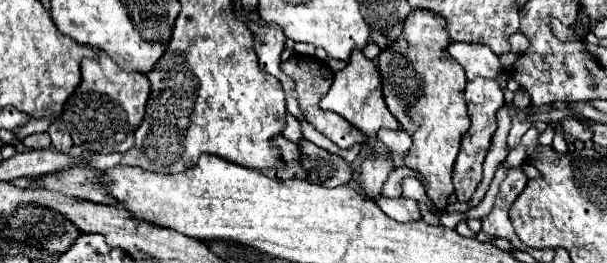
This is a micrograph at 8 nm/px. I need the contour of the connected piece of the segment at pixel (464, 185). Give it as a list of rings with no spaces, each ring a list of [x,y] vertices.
[[[478,77],[474,81],[468,81],[468,85],[466,85],[466,103],[468,103],[468,115],[470,115],[472,125],[462,137],[460,153],[454,163],[454,173],[452,173],[454,193],[456,193],[458,201],[470,201],[472,193],[476,191],[476,187],[482,179],[482,163],[484,163],[484,157],[488,153],[490,141],[496,131],[496,111],[504,105],[504,95],[502,95],[502,89],[496,79]]]

